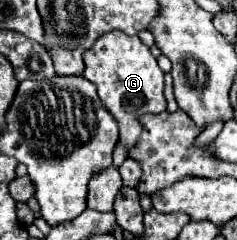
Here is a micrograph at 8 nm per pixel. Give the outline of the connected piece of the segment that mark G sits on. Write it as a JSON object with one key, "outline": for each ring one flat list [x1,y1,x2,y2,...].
{"outline":[[108,32,100,36,94,46,84,52,84,66,84,78,96,84,102,104,120,124,120,140,116,144,112,162,116,168,120,168,120,162,124,162,126,158,126,150,134,146,136,138,142,132,138,118,166,110,166,100,162,94,164,72,160,70,156,58,150,54,148,46,144,46,138,36,128,36,124,32]]}

